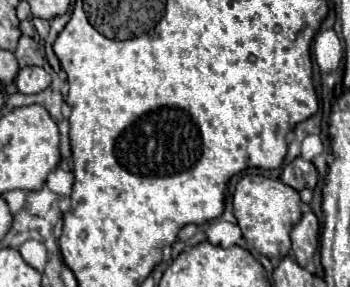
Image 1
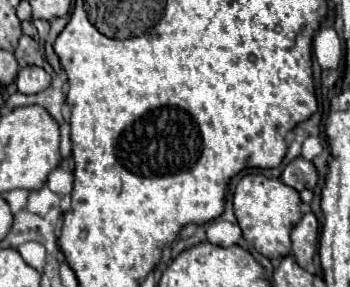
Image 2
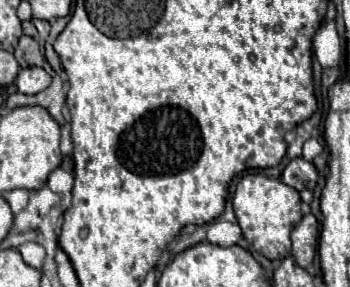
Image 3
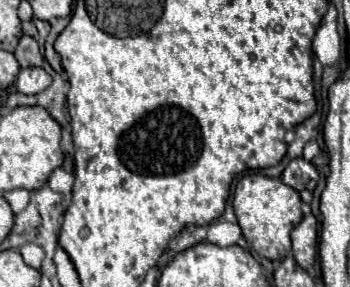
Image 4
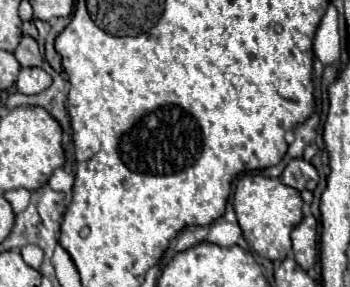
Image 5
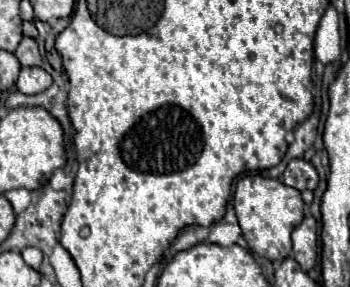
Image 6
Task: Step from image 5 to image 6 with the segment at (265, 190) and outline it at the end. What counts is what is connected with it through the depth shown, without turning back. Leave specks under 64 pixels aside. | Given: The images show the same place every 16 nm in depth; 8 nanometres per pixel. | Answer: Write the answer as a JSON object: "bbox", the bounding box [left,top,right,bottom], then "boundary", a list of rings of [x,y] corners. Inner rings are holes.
{"bbox":[234,174,304,258],"boundary":[[[248,174],[238,180],[234,192],[234,210],[242,236],[248,242],[250,250],[268,258],[288,258],[292,254],[292,230],[304,220],[304,202],[296,188],[282,184],[279,179],[266,178],[262,174]]]}

